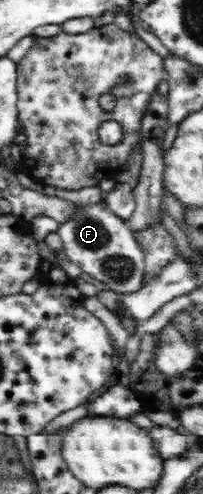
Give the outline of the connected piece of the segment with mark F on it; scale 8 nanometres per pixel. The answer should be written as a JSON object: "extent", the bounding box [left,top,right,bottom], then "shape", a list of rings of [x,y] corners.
{"extent":[58,202,146,294],"shape":[[[105,202],[86,204],[86,209],[73,210],[75,218],[70,218],[58,231],[67,259],[116,294],[134,294],[143,289],[146,270],[144,250],[137,244],[125,220],[114,214]]]}

